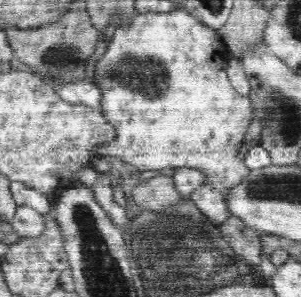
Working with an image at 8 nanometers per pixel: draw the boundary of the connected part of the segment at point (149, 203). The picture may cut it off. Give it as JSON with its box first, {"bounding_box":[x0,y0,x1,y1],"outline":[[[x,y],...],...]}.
{"bounding_box":[132,175,182,211],"outline":[[[167,175],[138,180],[132,190],[132,200],[136,205],[154,211],[161,211],[179,204],[180,197],[182,195],[176,191],[172,177]]]}

